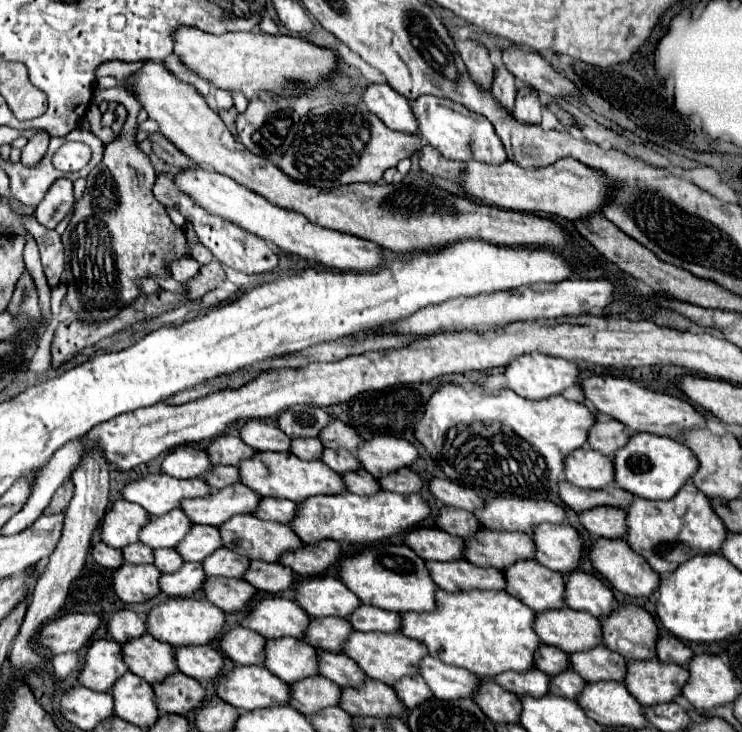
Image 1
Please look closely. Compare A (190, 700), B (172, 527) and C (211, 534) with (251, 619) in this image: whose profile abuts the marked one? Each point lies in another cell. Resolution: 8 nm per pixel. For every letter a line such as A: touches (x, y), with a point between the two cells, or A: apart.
A: apart
B: apart
C: apart

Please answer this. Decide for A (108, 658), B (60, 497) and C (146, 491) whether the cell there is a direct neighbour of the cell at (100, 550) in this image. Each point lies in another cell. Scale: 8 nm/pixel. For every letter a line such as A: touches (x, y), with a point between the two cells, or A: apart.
A: apart
B: apart
C: apart

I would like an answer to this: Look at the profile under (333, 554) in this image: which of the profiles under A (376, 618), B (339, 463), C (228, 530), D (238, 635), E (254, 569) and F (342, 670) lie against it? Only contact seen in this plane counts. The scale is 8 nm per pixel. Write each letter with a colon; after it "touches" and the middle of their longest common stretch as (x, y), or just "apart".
A: apart
B: apart
C: touches (290, 550)
D: apart
E: touches (287, 566)
F: apart

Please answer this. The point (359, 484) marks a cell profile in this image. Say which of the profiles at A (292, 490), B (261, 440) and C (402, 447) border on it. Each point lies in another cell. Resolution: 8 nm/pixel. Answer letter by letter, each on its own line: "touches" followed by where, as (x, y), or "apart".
A: touches (342, 482)
B: apart
C: touches (369, 473)

